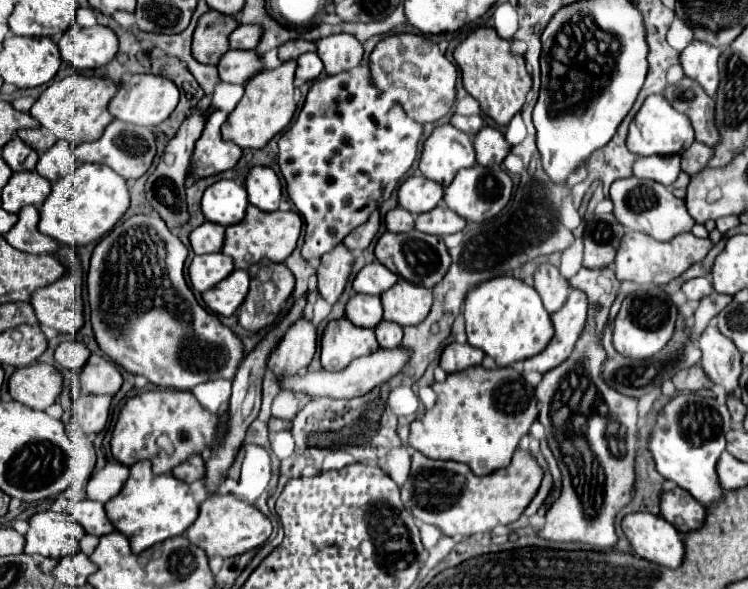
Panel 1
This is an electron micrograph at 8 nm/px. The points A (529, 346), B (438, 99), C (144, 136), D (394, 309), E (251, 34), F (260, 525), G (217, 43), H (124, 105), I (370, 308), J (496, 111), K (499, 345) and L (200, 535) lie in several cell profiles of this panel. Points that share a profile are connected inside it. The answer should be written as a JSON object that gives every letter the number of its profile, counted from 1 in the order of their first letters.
{"A":1,"B":2,"C":3,"D":4,"E":5,"F":6,"G":7,"H":8,"I":9,"J":10,"K":1,"L":6}

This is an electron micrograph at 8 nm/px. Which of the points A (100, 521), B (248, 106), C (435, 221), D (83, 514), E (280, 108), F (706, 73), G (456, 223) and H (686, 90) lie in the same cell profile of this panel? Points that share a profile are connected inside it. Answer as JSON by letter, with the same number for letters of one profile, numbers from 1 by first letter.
{"A":1,"B":2,"C":3,"D":1,"E":2,"F":4,"G":3,"H":5}

